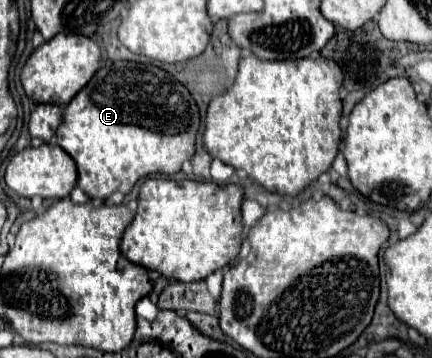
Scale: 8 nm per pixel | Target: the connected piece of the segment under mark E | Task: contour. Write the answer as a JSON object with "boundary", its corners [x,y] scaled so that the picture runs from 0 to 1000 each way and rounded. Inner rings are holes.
{"boundary":[[[250,170],[241,176],[204,237],[148,299],[148,332],[130,360],[130,399],[176,450],[181,522],[208,556],[245,556],[264,534],[296,539],[301,522],[338,489],[417,478],[421,455],[449,433],[454,366],[463,355],[458,299],[431,243],[394,204],[352,176]]]}

